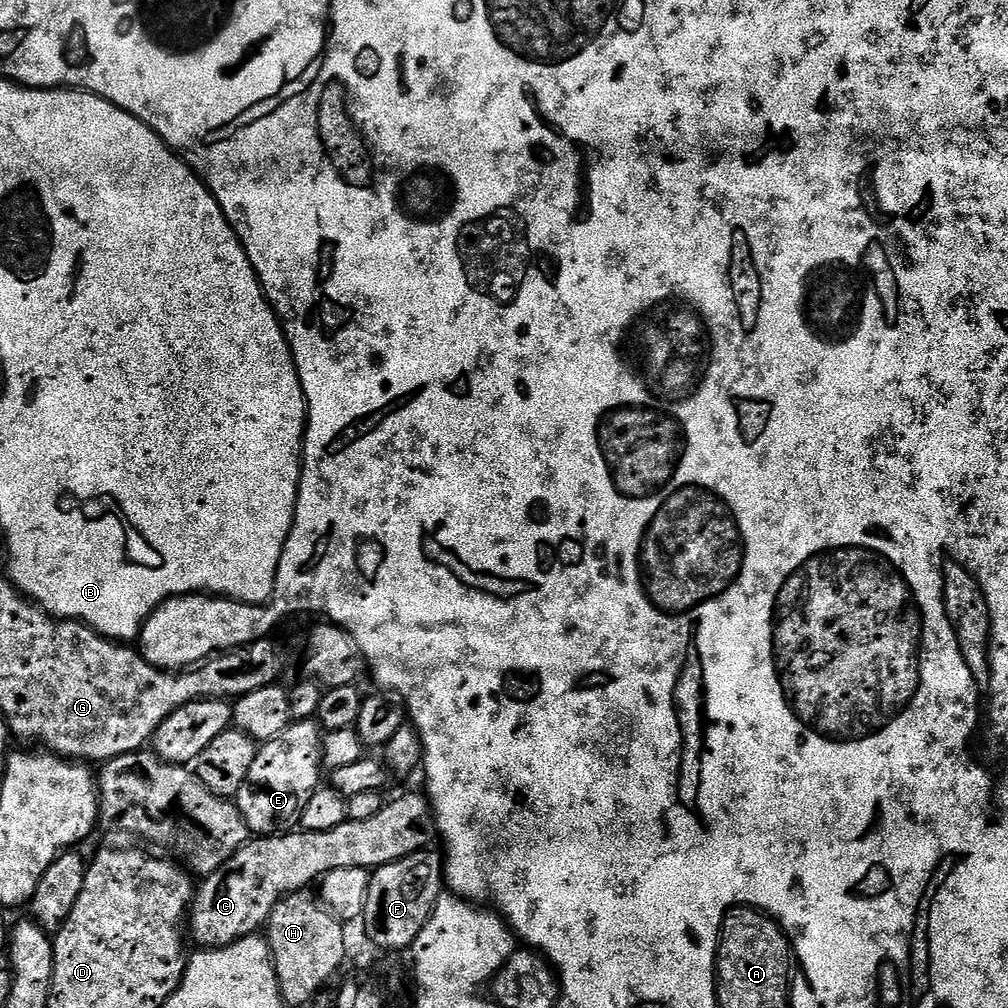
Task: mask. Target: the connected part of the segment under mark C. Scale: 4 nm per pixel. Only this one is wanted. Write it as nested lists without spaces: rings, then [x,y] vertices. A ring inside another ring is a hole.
[[[408,792],[397,800],[389,799],[374,818],[347,819],[342,826],[334,826],[334,830],[293,830],[279,836],[249,839],[221,868],[199,881],[190,905],[192,936],[201,949],[230,946],[244,936],[259,933],[281,896],[305,891],[330,870],[375,870],[427,849],[431,840],[434,840],[432,805],[427,795],[419,796],[416,792]]]

